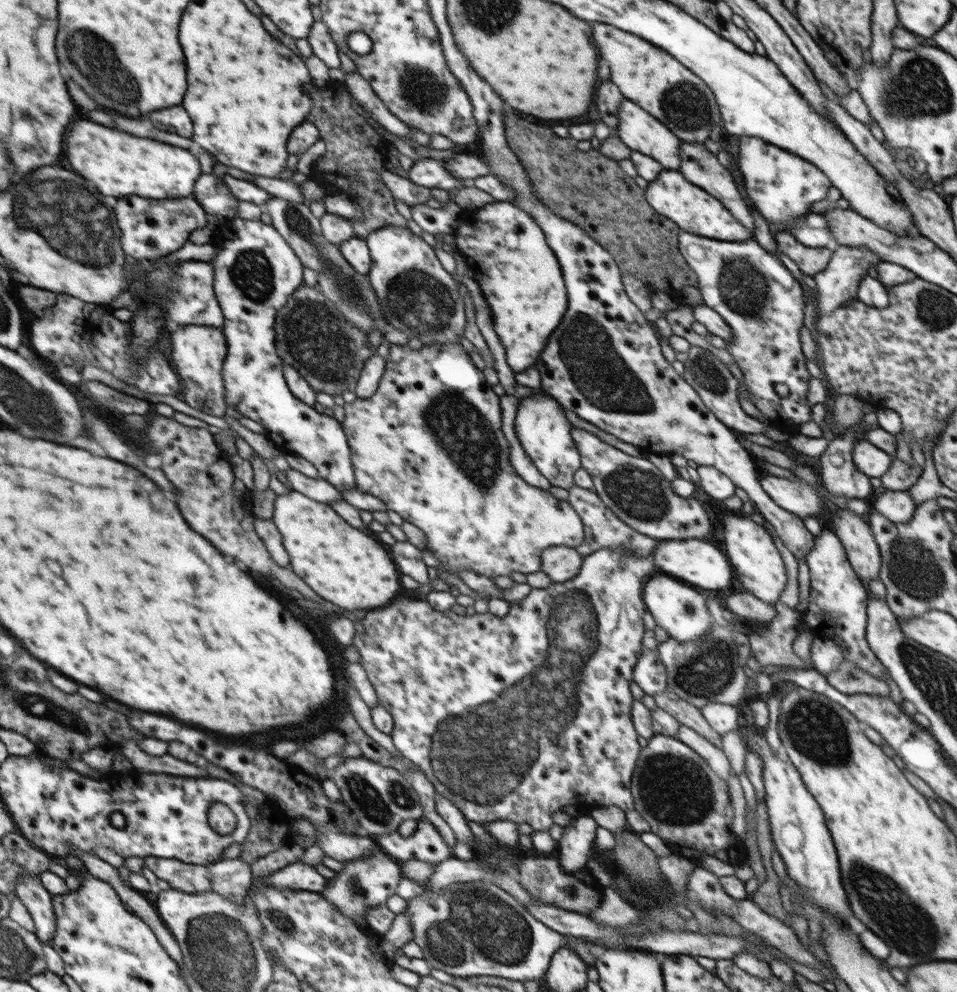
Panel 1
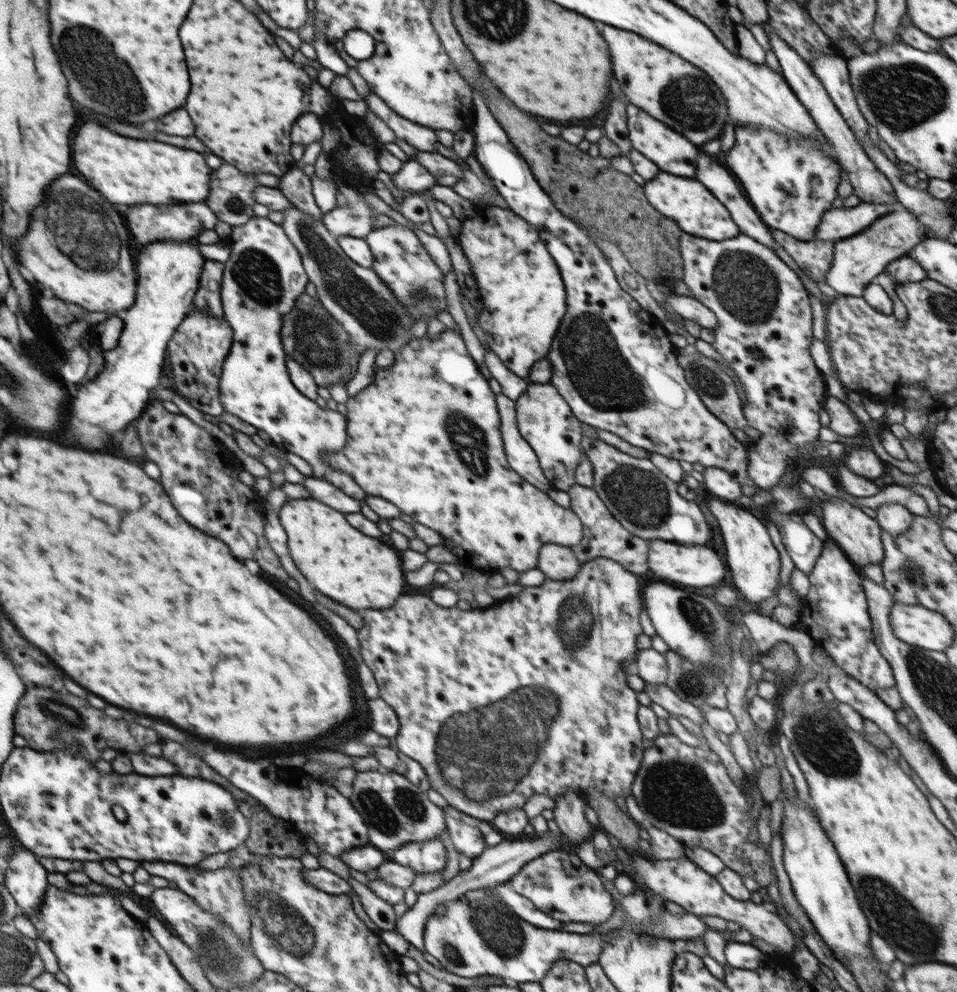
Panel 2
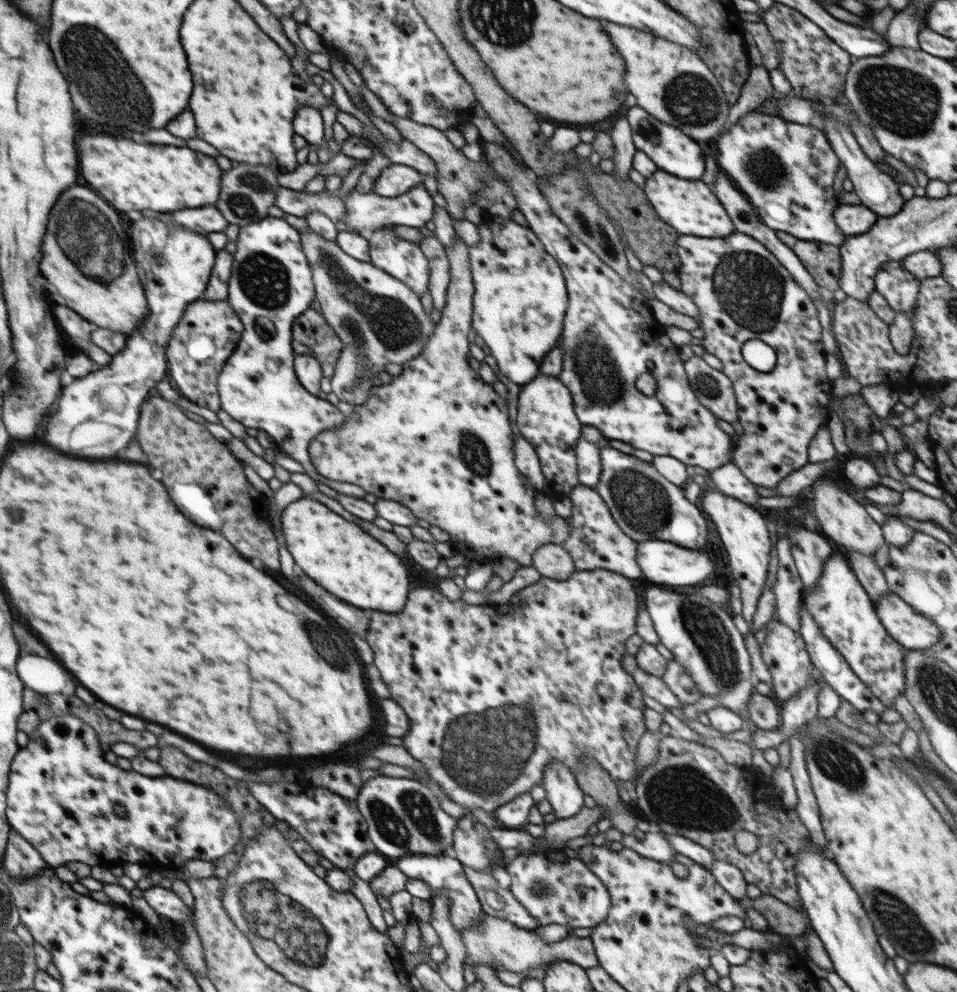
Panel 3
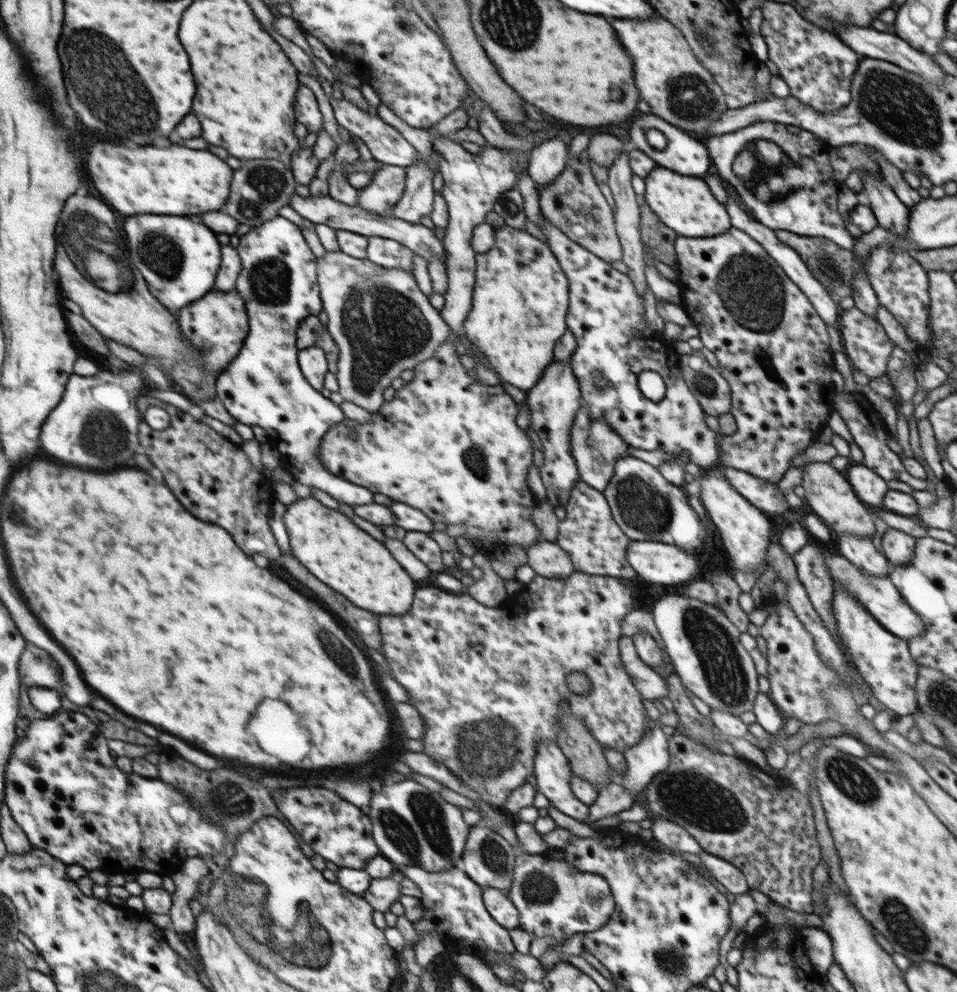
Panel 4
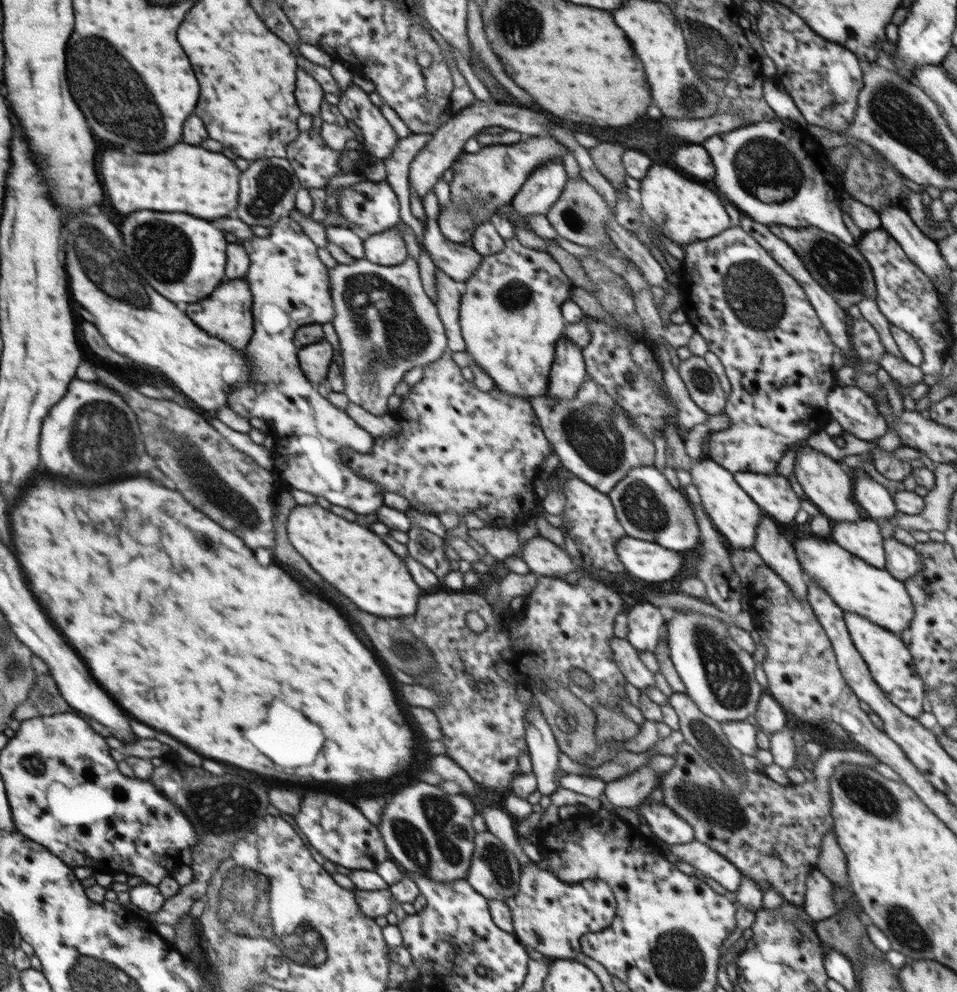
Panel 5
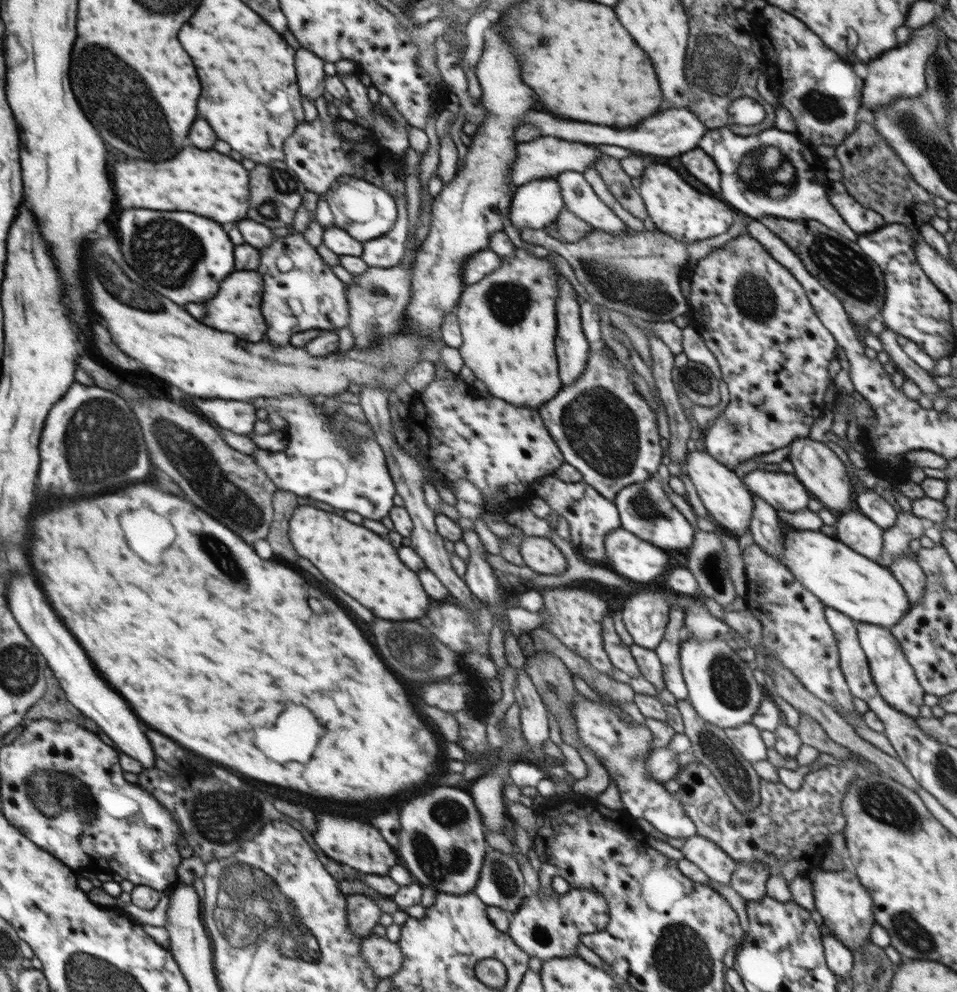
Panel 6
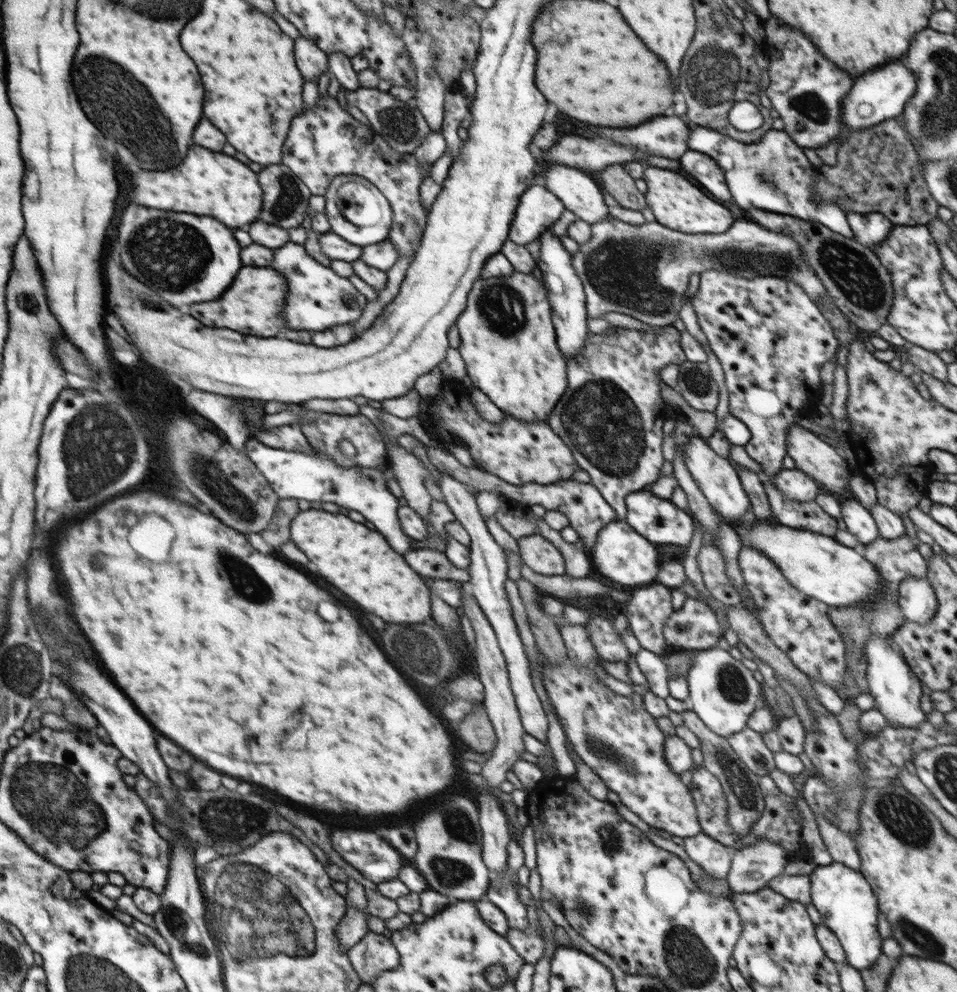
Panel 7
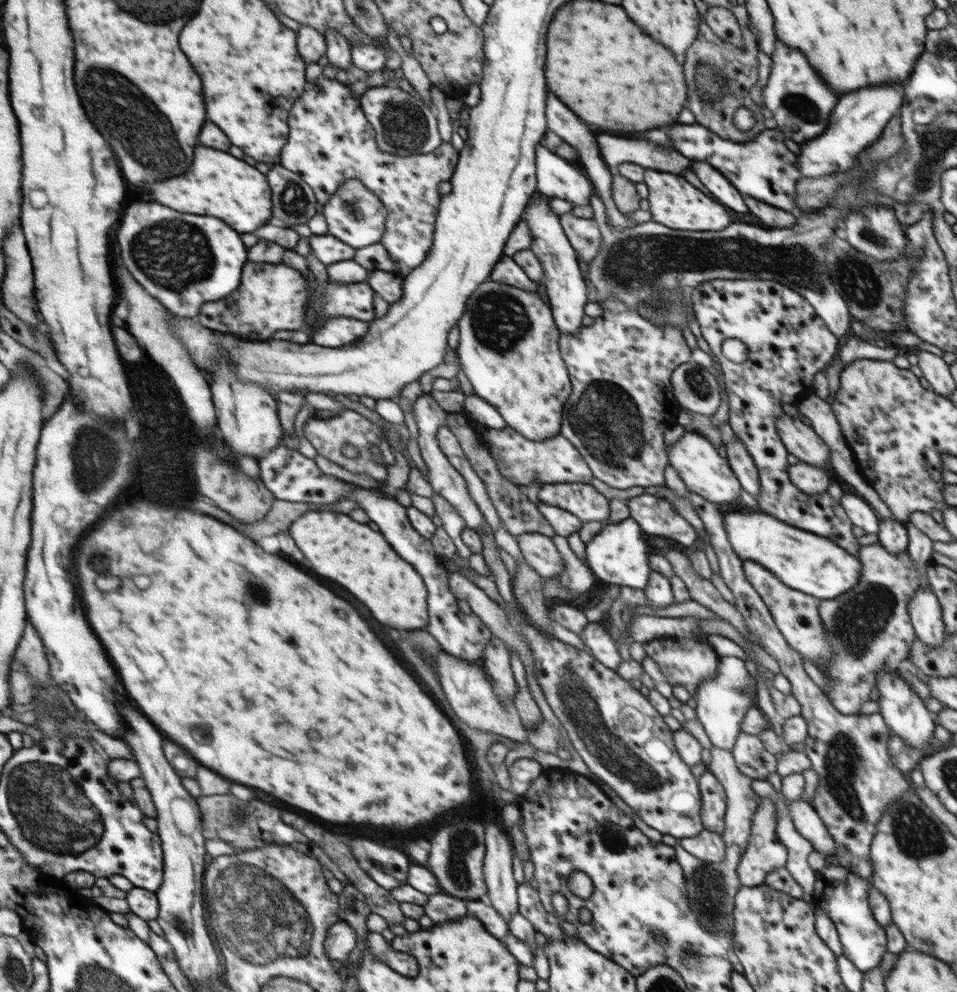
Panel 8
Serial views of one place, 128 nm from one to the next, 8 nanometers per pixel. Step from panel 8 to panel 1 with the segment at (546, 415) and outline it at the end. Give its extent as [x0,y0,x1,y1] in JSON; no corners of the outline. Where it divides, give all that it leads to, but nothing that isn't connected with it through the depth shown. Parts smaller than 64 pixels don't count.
[455,202,566,373]

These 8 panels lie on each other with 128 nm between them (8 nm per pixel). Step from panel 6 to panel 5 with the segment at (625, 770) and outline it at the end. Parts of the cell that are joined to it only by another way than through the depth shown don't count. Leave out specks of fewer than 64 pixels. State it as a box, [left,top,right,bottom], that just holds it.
[637,796,695,845]

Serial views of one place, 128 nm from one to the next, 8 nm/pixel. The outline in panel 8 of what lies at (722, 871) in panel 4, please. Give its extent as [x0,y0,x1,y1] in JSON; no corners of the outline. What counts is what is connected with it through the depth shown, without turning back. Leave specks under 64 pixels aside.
[679,830,725,862]

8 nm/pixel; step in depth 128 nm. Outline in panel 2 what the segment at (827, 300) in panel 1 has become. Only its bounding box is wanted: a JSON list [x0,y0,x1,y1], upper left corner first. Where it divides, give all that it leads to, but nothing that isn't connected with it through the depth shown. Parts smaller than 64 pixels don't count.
[826,208,928,296]

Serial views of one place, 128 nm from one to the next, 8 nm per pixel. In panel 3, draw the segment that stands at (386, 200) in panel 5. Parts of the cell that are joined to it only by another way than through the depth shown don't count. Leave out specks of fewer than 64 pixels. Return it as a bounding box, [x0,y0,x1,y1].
[372,164,424,198]

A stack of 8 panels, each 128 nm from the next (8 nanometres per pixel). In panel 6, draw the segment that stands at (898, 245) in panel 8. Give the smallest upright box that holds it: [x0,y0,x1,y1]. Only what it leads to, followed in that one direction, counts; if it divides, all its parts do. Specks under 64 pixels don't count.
[828,181,886,235]

